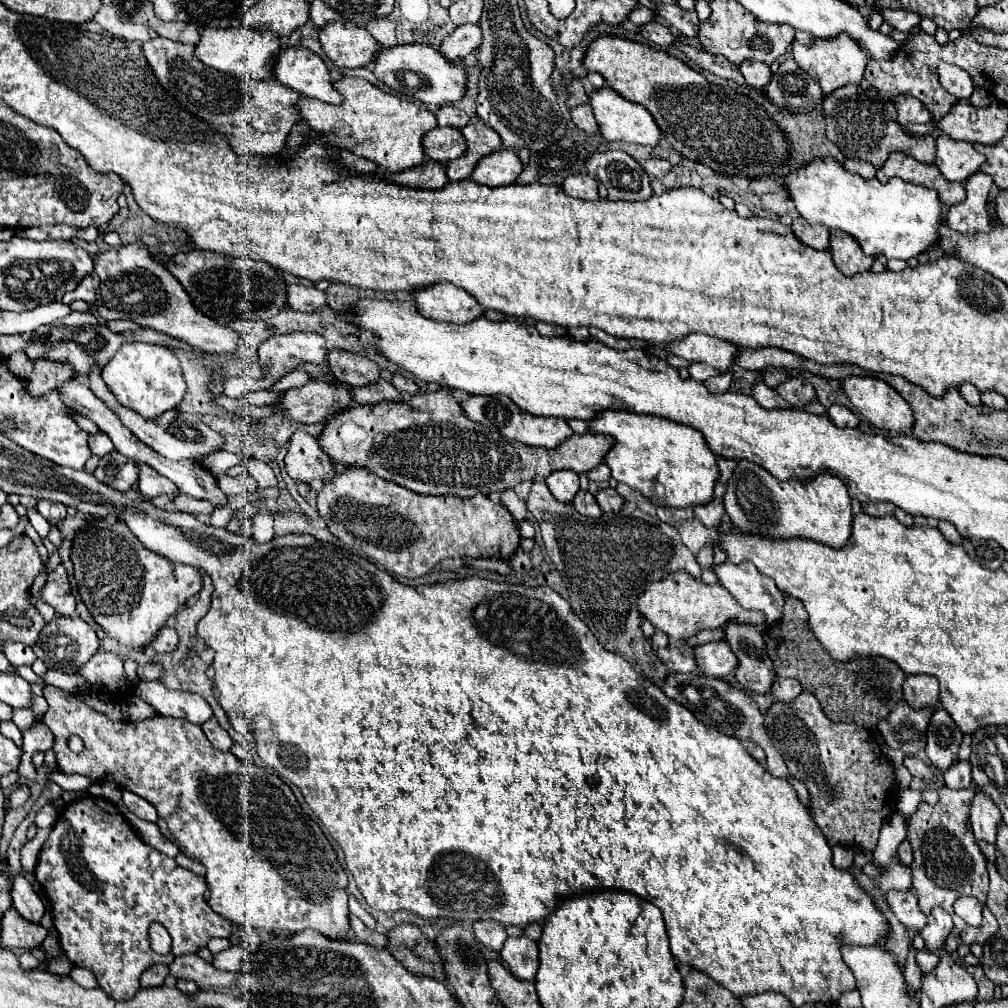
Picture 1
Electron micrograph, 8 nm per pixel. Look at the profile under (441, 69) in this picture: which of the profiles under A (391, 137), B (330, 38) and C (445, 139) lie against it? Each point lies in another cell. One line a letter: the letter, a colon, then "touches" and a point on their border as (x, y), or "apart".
A: touches (410, 98)
B: touches (374, 57)
C: apart

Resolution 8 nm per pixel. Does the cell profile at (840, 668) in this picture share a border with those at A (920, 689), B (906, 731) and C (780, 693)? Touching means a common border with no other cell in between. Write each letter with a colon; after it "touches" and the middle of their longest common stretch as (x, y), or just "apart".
A: touches (902, 686)
B: touches (887, 714)
C: touches (793, 679)

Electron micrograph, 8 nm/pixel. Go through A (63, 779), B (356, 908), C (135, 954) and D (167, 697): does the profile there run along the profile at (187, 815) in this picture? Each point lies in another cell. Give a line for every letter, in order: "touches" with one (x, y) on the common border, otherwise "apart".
A: touches (76, 773)
B: touches (348, 905)
C: touches (209, 904)
D: touches (178, 718)

